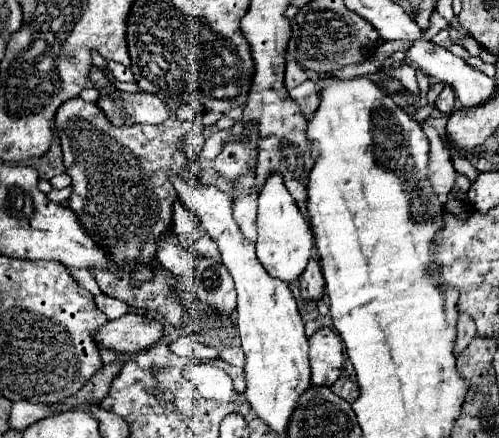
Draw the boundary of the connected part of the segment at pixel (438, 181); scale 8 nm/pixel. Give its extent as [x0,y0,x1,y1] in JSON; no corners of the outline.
[423,122,457,200]

